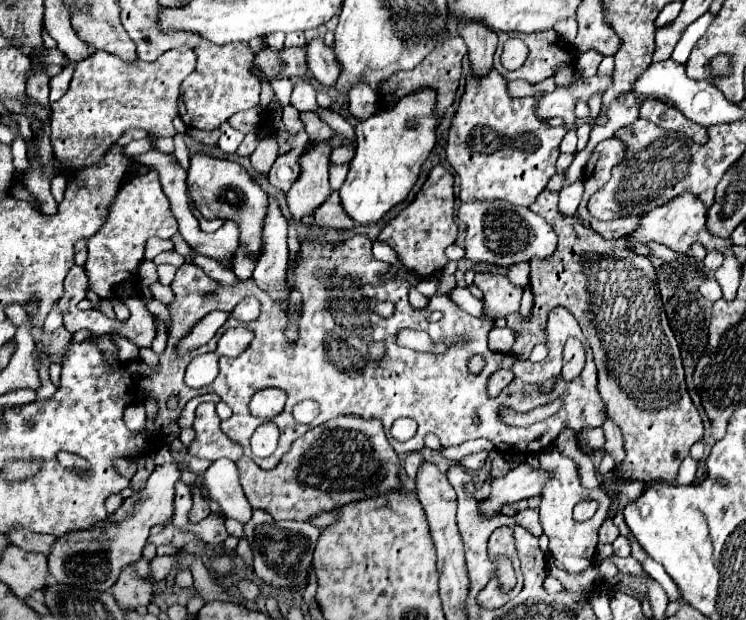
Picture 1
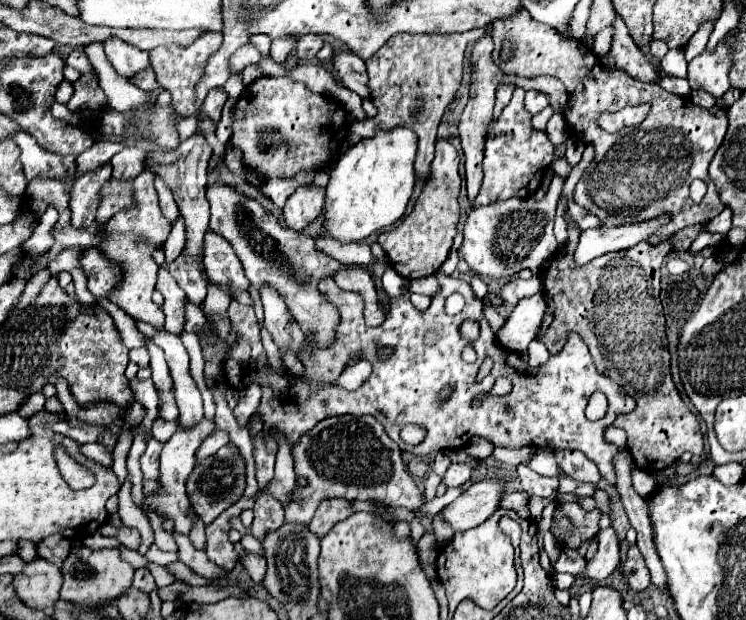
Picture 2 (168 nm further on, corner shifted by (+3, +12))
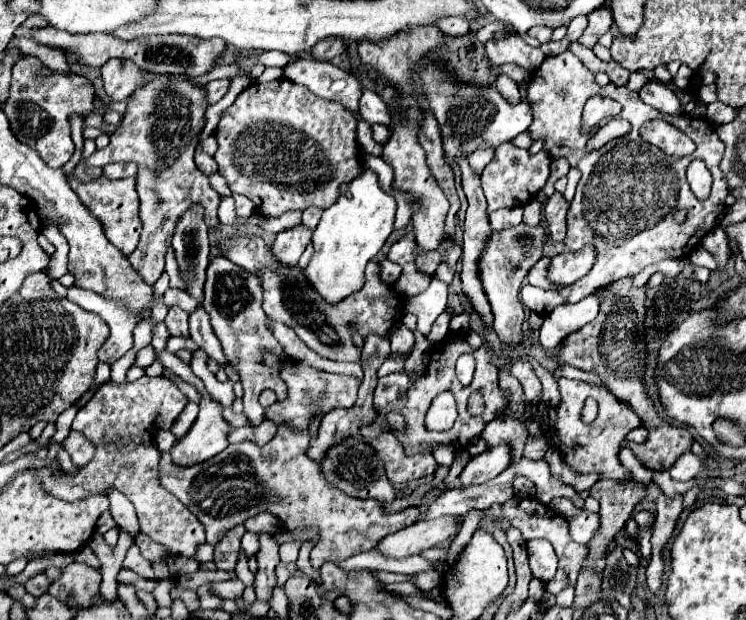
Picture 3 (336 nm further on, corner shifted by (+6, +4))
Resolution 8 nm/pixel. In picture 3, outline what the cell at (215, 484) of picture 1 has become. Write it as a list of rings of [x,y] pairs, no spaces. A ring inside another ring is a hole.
[[[247,532],[241,542],[243,542],[243,552],[245,552],[245,558],[247,558],[247,560],[249,560],[251,556],[257,556],[257,552],[259,552],[259,538],[257,538],[255,534]]]

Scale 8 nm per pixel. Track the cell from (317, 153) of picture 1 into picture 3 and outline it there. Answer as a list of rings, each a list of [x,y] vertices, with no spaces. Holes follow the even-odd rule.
[[[301,224],[297,228],[291,228],[291,232],[277,234],[277,240],[271,246],[271,252],[277,258],[277,262],[283,266],[297,266],[299,256],[303,254],[305,246],[311,242],[311,232],[313,230]]]

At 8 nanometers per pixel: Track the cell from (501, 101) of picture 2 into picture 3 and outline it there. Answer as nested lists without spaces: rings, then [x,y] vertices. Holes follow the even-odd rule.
[[[485,148],[485,152],[475,152],[475,156],[469,156],[469,166],[471,166],[471,170],[475,170],[475,172],[483,172],[483,168],[493,160],[493,152],[495,150],[489,150],[489,148]]]

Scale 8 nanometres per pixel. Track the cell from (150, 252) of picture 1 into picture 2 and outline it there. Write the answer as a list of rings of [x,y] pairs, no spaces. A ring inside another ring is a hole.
[[[178,214],[176,222],[172,224],[172,232],[168,236],[168,240],[164,242],[164,254],[166,254],[166,262],[172,262],[178,252],[184,248],[186,244],[186,228],[184,228],[184,220],[182,214]]]

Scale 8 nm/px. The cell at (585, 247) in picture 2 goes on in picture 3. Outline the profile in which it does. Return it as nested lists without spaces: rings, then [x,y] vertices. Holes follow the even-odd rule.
[[[583,248],[581,252],[563,252],[551,258],[549,282],[553,286],[571,286],[583,278],[593,266],[593,248]]]

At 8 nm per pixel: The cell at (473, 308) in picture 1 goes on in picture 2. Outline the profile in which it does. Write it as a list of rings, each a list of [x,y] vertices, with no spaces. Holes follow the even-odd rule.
[[[542,292],[522,298],[498,330],[500,344],[512,352],[520,352],[520,354],[526,352],[528,344],[536,336],[536,328],[540,326],[542,314],[544,314]]]

